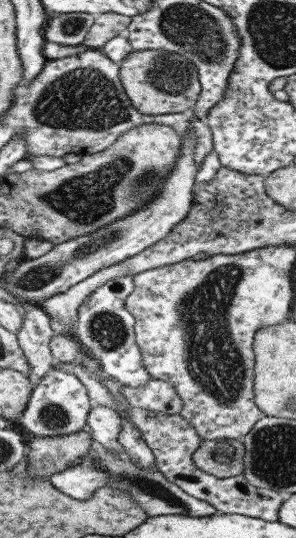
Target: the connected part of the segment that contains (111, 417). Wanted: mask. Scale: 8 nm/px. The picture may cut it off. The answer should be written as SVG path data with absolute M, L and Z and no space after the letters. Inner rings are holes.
M95 405L90 410L89 416L86 420L86 425L90 428L91 437L93 442L97 442L107 448L107 451L115 453L122 452L122 456L125 455L125 452L122 451L122 446L119 444L119 433L121 433L121 418L117 410L109 408L108 406L98 406Z

